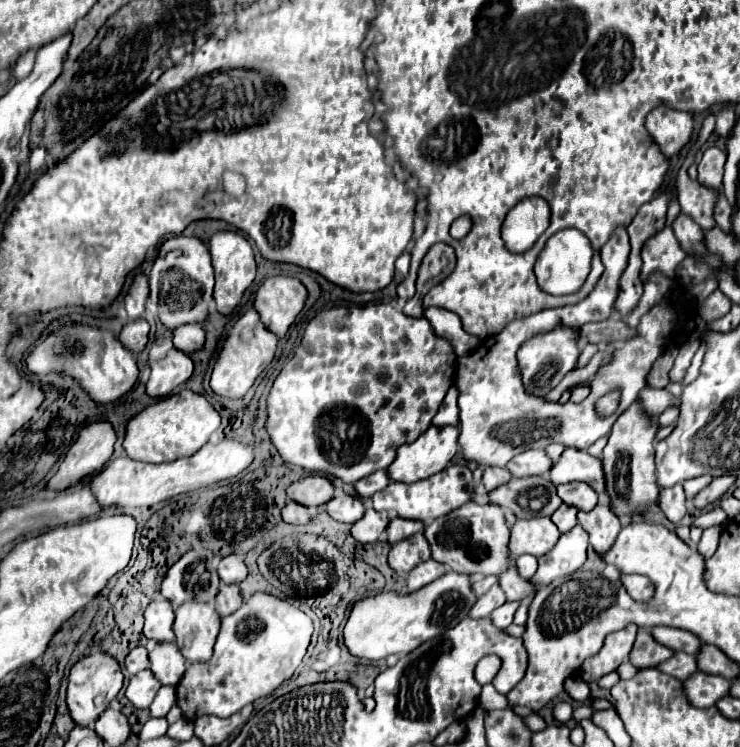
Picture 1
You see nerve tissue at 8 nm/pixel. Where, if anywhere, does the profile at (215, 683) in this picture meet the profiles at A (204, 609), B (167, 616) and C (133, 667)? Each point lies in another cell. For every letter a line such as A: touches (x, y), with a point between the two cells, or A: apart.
A: touches (213, 646)
B: apart
C: apart

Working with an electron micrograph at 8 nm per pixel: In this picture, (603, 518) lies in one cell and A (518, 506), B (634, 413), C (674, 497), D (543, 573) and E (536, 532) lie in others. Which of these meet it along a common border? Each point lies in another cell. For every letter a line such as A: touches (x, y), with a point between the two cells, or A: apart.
A: apart
B: touches (612, 510)
C: apart
D: touches (585, 531)
E: apart

